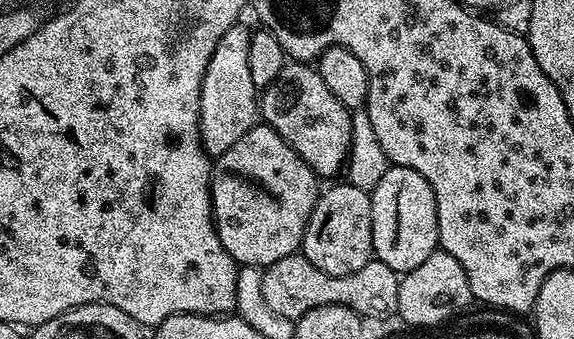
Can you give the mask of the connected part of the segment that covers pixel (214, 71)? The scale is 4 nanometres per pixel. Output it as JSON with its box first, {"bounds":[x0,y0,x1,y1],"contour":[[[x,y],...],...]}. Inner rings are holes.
{"bounds":[199,24,259,156],"contour":[[[244,24],[227,28],[227,32],[223,32],[223,40],[215,44],[215,52],[203,76],[199,100],[201,145],[210,156],[227,152],[227,148],[231,148],[231,144],[248,132],[259,118],[259,88],[255,80],[251,80],[251,67],[247,64],[250,33],[250,27]]]}

